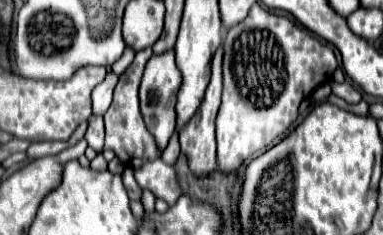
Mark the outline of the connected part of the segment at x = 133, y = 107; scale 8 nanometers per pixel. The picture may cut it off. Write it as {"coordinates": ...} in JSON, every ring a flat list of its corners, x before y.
{"coordinates":[[147,47,145,51,139,51,133,59,133,63,127,67,127,71,119,77,119,83,115,87,115,93,113,93,113,103,111,107,107,109,105,113,105,149,113,149,115,155,127,165,127,167,139,167,141,163,145,161,153,161,159,157,159,149,155,145,155,139,153,135,147,133,147,127,143,123,143,117,141,117,141,111,139,111,139,97,137,97,137,89,139,89,139,83,141,83,141,77,143,77,143,69,145,69,145,63,149,61,149,57,153,55,151,47]]}

